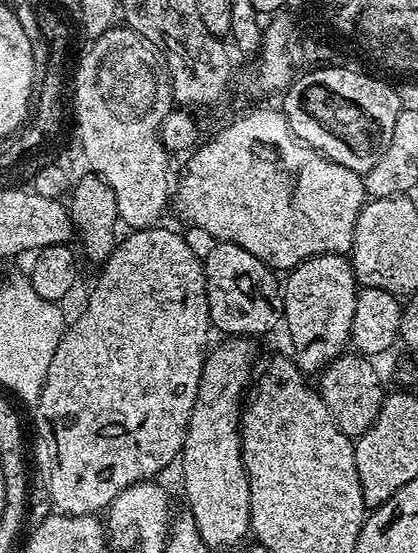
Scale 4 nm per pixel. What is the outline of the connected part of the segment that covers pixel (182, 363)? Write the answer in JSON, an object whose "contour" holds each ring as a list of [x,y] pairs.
{"contour":[[[152,227],[149,229],[137,229],[128,232],[127,238],[120,240],[116,244],[112,253],[107,257],[107,260],[102,262],[101,268],[103,269],[99,273],[99,278],[95,281],[95,290],[90,290],[89,296],[86,298],[87,306],[85,307],[84,314],[81,315],[76,322],[68,324],[66,326],[63,338],[57,343],[57,351],[53,351],[53,363],[49,363],[49,371],[45,375],[43,380],[43,390],[39,396],[35,409],[35,425],[39,428],[39,437],[47,444],[47,457],[51,460],[51,474],[47,477],[45,482],[45,488],[50,504],[54,506],[58,512],[70,513],[72,517],[86,517],[88,515],[98,514],[100,511],[106,510],[110,505],[111,500],[115,498],[121,491],[125,491],[131,485],[136,485],[138,481],[146,481],[148,479],[158,478],[158,473],[162,469],[167,469],[171,464],[180,460],[183,452],[183,444],[185,443],[185,435],[187,434],[187,428],[189,427],[189,419],[193,415],[193,407],[195,406],[195,400],[199,394],[199,384],[201,383],[201,371],[203,370],[203,359],[208,352],[209,344],[207,345],[207,332],[212,332],[213,326],[211,324],[211,316],[209,315],[209,303],[207,302],[207,288],[205,287],[205,275],[203,274],[203,263],[200,254],[195,254],[195,249],[182,237],[179,233],[174,233],[171,229],[163,229],[164,227]]]}

